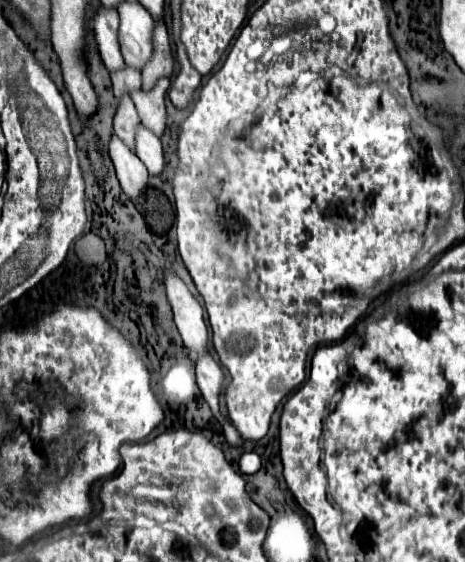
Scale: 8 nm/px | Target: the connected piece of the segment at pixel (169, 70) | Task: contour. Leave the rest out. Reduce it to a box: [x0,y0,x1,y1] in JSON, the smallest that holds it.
[142,23,174,91]

